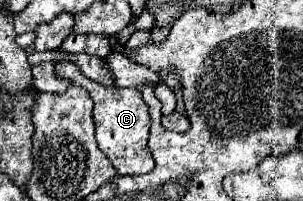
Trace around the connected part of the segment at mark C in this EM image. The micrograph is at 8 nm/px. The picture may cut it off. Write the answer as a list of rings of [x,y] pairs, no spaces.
[[[60,61],[56,63],[56,75],[60,79],[70,81],[72,85],[84,87],[94,101],[94,121],[96,121],[96,143],[100,151],[110,159],[118,175],[140,175],[150,173],[154,169],[154,159],[148,151],[148,131],[150,131],[150,115],[148,107],[142,101],[138,89],[120,89],[120,87],[98,87],[98,83],[90,81],[82,75],[76,63]]]

